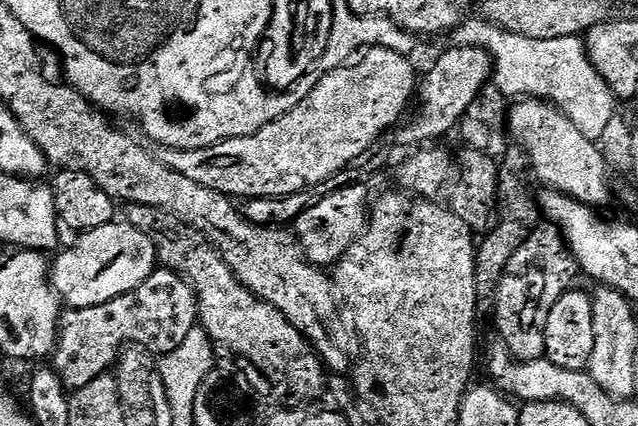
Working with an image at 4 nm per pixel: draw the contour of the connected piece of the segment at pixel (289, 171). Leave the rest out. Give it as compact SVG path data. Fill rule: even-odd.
M368 47L350 65L328 70L307 92L307 96L298 100L289 113L277 121L257 129L249 137L233 137L205 149L178 151L164 147L157 158L169 169L205 185L217 189L217 193L230 195L236 201L281 198L282 195L301 193L313 185L321 185L333 173L346 171L348 166L361 157L379 140L380 135L392 130L408 114L407 102L417 95L417 75L412 60L388 47Z

